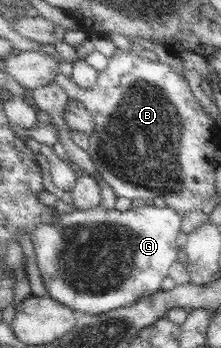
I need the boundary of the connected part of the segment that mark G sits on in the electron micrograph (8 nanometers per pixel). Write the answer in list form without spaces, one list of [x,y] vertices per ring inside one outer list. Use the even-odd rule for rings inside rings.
[[[153,203],[125,211],[107,210],[100,205],[66,211],[53,224],[38,224],[31,237],[41,281],[52,298],[75,312],[100,315],[132,305],[141,297],[161,289],[162,279],[169,275],[170,266],[177,261],[176,243],[182,219],[174,207],[165,204],[158,207]]]

